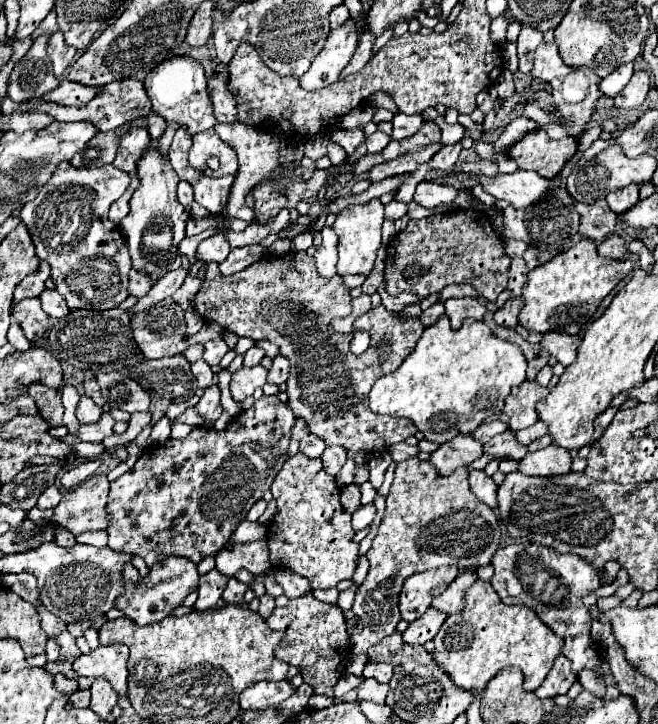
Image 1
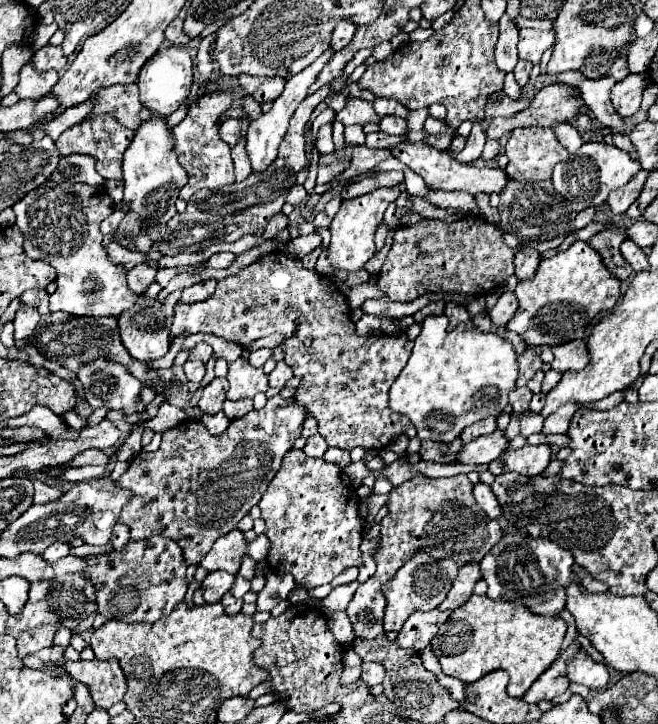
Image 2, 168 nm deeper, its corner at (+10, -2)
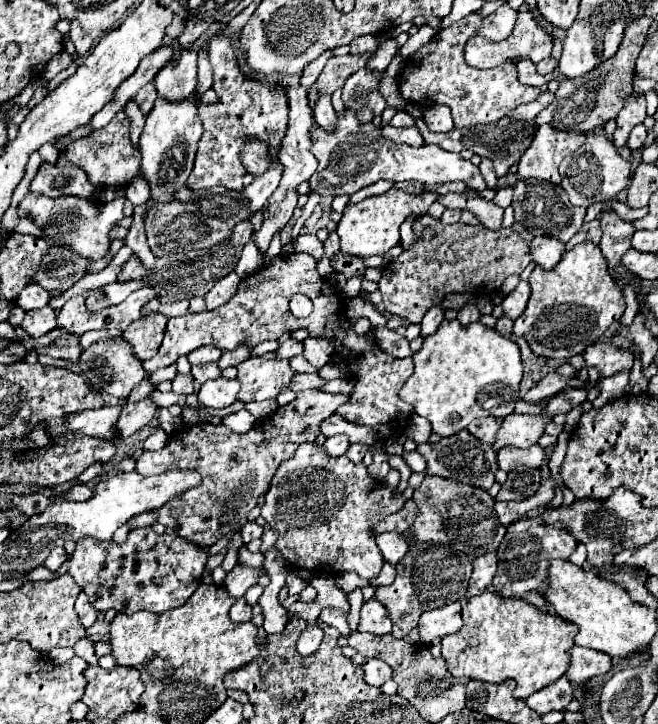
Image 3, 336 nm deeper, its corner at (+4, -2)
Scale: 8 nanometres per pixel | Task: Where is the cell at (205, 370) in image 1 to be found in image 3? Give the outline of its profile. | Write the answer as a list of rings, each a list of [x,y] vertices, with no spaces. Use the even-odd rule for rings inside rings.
[[[216,363],[192,367],[192,377],[194,377],[198,383],[206,383],[206,381],[210,381],[210,379],[218,379],[220,375],[222,375],[222,371],[218,369]]]

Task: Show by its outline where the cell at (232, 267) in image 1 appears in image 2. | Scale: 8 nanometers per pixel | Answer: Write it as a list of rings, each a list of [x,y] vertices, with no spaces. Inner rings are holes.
[[[202,281],[202,283],[196,283],[196,285],[192,285],[192,287],[188,287],[188,289],[182,291],[180,301],[182,301],[182,303],[204,301],[204,299],[208,299],[208,297],[214,293],[216,283],[218,283],[218,281]]]

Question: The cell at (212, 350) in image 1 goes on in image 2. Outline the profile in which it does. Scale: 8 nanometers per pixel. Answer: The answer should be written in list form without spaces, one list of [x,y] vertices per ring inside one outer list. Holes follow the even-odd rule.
[[[198,343],[198,345],[190,351],[188,361],[196,361],[196,359],[200,359],[202,363],[208,363],[210,357],[212,357],[212,347],[210,347],[208,343]]]

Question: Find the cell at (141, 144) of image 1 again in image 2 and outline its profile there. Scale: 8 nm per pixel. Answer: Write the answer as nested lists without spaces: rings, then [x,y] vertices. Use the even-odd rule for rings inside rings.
[[[98,115],[90,121],[84,121],[68,131],[64,131],[58,141],[58,153],[60,157],[72,155],[72,153],[82,153],[82,155],[90,155],[96,159],[96,171],[104,177],[104,179],[122,179],[122,155],[126,151],[126,147],[130,145],[134,137],[134,131],[128,131],[126,127],[122,127],[112,115]]]

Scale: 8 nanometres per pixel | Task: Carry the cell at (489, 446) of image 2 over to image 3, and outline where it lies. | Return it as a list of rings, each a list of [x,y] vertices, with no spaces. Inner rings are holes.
[[[512,413],[512,415],[504,417],[502,427],[496,433],[496,441],[492,445],[494,451],[500,451],[506,445],[520,447],[520,449],[526,449],[526,447],[534,445],[540,439],[540,435],[544,433],[542,425],[548,423],[548,421],[550,421],[550,417],[544,417],[544,415]]]

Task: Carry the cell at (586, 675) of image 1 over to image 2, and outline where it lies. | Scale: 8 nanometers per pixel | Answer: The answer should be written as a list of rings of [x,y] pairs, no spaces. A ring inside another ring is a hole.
[[[580,649],[568,663],[566,663],[566,673],[570,683],[580,683],[586,685],[594,691],[604,689],[608,683],[608,667],[604,663],[594,661],[584,649]]]

